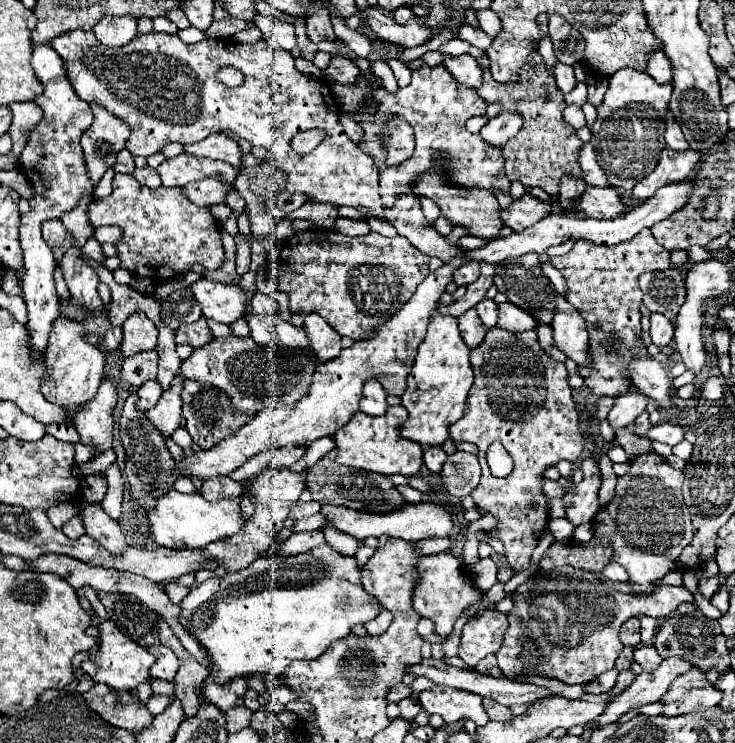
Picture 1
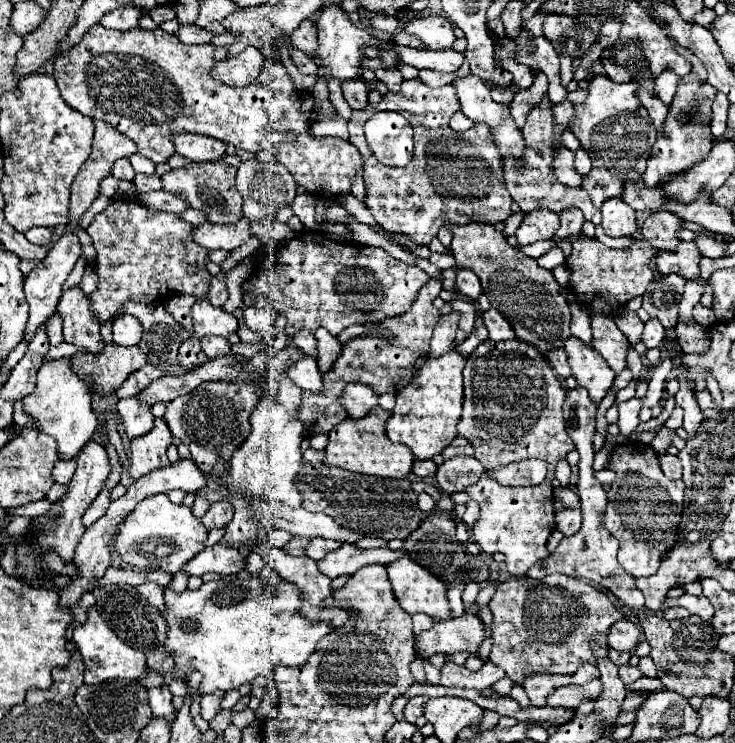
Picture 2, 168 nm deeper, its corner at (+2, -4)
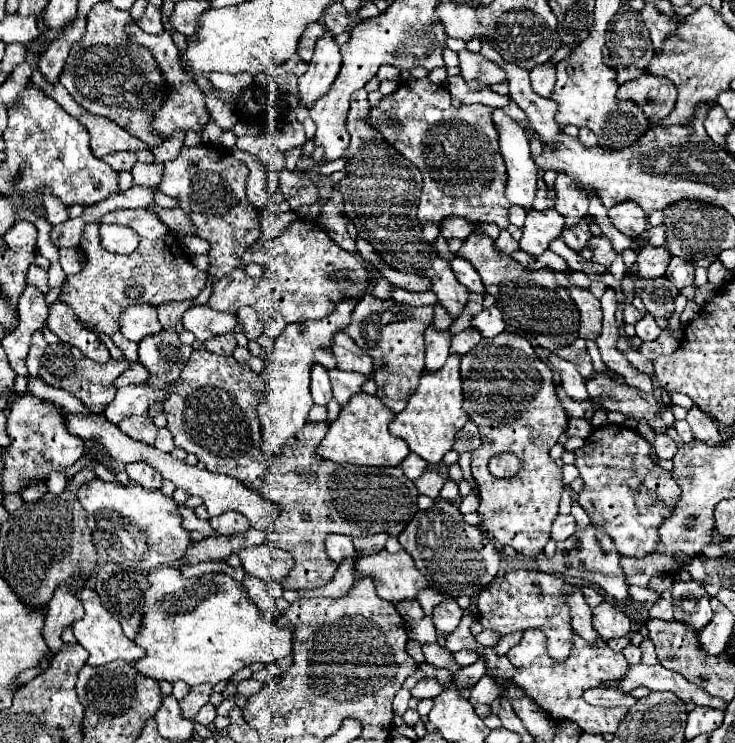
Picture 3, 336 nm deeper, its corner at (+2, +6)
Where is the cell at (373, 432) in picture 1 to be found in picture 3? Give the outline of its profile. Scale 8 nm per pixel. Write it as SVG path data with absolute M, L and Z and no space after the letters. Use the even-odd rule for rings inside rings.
M357 393L339 413L339 417L329 425L327 435L317 447L317 455L321 459L329 459L335 463L353 463L353 465L375 465L375 467L395 467L409 455L409 447L405 441L391 437L387 425L393 419L393 411L383 405L383 401L375 395Z

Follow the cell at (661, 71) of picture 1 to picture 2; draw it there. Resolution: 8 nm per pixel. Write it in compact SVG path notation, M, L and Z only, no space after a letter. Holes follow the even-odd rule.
M663 71L657 79L655 79L655 93L657 97L669 107L671 101L673 101L673 95L677 91L677 83L679 83L679 77L673 75L673 71Z

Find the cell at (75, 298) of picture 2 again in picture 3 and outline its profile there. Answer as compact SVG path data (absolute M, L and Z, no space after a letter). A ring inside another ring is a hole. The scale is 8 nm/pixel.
M63 301L51 303L47 327L53 333L57 333L63 343L79 347L85 357L99 361L99 363L109 361L109 349L99 339L99 335L83 327L83 323L79 323L77 315L73 313L73 309L69 309L69 305L65 305Z

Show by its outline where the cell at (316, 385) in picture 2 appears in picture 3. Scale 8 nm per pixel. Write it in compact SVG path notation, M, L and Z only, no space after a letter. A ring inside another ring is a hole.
M315 363L311 369L311 395L313 395L315 405L327 405L327 401L331 399L329 373L319 363Z

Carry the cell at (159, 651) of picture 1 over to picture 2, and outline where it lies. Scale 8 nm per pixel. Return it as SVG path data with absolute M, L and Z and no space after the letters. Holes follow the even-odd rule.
M169 687L149 689L149 705L153 709L153 715L155 717L163 717L169 725L175 721L175 715L177 715L177 711L171 705L171 697L173 695L171 695Z

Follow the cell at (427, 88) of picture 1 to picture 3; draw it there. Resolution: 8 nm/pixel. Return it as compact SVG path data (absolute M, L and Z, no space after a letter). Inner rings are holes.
M429 79L421 81L409 81L401 83L397 91L391 95L385 95L377 107L371 109L367 121L369 125L381 125L385 117L397 117L403 123L403 133L391 133L387 127L381 125L381 133L387 139L389 145L397 149L405 159L409 159L423 175L423 191L421 191L421 203L417 205L417 221L419 227L425 227L425 223L441 223L445 217L465 217L471 223L497 223L501 229L509 227L509 199L505 197L505 185L507 185L507 171L505 161L499 153L499 139L495 125L491 121L491 109L485 113L485 127L479 125L479 111L477 105L455 109L451 105L451 95L443 85L435 85Z

